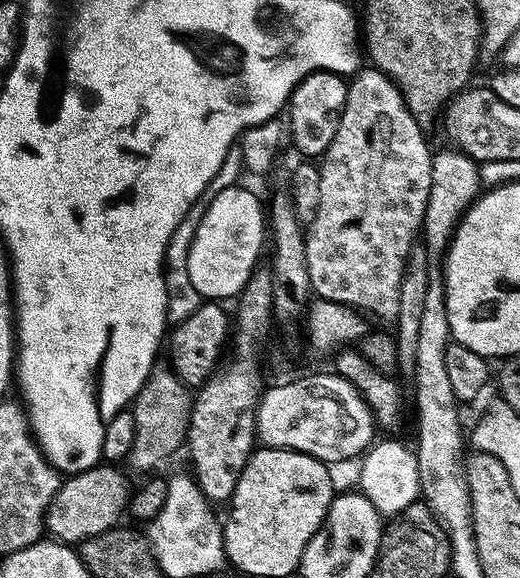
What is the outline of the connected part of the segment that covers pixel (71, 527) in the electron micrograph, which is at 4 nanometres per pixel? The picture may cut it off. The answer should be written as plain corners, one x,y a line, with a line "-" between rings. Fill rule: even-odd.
99,463
93,465
91,469
85,469
83,473
67,476
63,480
62,486
56,491
56,495
46,512
45,532
59,543
81,543
92,535
100,535
104,531
115,528
121,522
118,520
121,519
122,513
124,517
127,512
132,492
132,484
130,485
129,479
118,469
121,468
110,463

